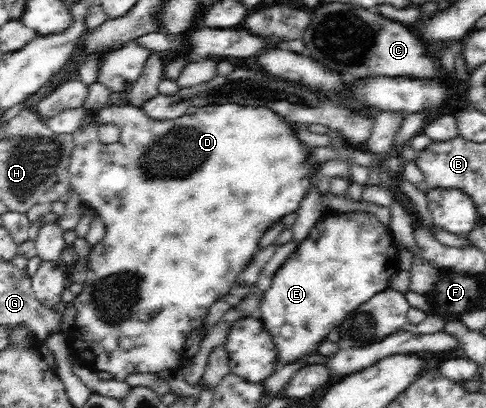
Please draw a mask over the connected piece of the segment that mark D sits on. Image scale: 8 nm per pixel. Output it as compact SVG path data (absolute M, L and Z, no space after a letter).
M132 104L108 106L97 112L97 122L114 124L120 130L117 142L105 144L98 137L98 124L78 127L73 132L74 148L67 168L66 181L69 182L84 202L91 204L102 221L104 236L98 243L90 246L87 256L86 277L83 279L83 290L75 295L73 306L76 309L75 321L71 329L74 354L97 371L109 372L116 382L137 372L138 374L157 374L165 370L181 369L187 356L184 343L187 336L204 324L210 308L222 296L226 296L235 285L240 283L239 275L245 271L252 257L260 250L260 239L264 233L282 216L298 209L302 197L310 184L312 166L305 164L305 158L311 149L302 141L294 138L288 117L282 117L267 108L240 106L239 104L217 104L197 107L192 114L183 114L168 120L156 120L146 115L142 107Z

